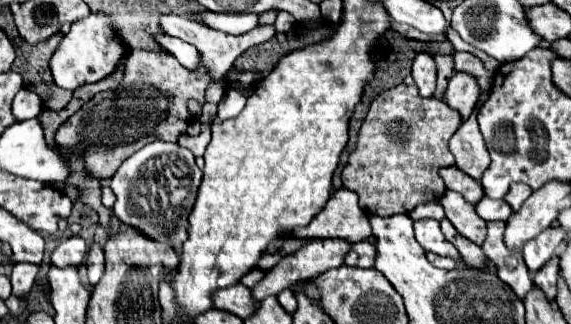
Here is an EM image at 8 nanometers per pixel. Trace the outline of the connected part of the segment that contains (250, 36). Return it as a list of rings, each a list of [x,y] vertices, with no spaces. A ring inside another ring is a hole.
[[[162,16],[160,24],[162,24],[162,30],[164,30],[168,36],[174,36],[174,38],[180,38],[180,40],[192,44],[192,46],[200,52],[202,64],[204,64],[206,70],[208,70],[211,82],[205,94],[205,99],[208,103],[205,103],[203,106],[202,116],[199,120],[201,123],[212,123],[217,117],[217,104],[222,100],[222,96],[224,96],[224,92],[226,92],[226,88],[228,88],[228,86],[222,82],[222,78],[230,72],[234,60],[236,60],[242,52],[246,52],[250,46],[262,44],[264,40],[270,40],[270,38],[276,34],[276,28],[274,28],[274,26],[264,26],[264,24],[262,24],[262,26],[256,26],[254,30],[250,30],[250,32],[244,34],[244,36],[230,36],[230,34],[218,32],[218,30],[200,26],[200,24],[194,22],[194,20],[184,20],[184,18],[178,18],[178,16]]]

